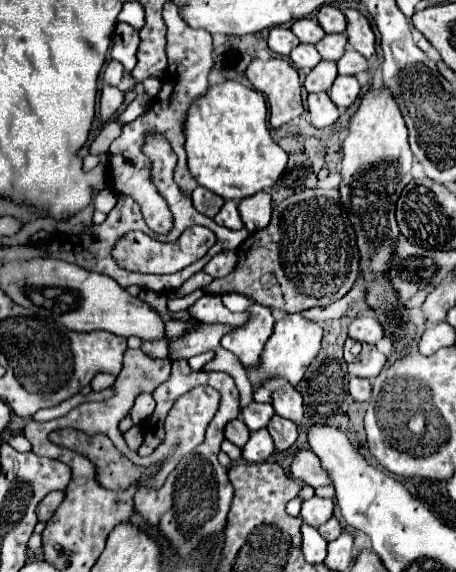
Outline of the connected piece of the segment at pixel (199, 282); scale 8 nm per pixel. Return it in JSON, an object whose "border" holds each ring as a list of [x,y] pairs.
{"border":[[[200,271],[190,277],[178,290],[170,293],[170,297],[184,297],[198,288],[204,288],[212,282],[212,277],[203,271]]]}

